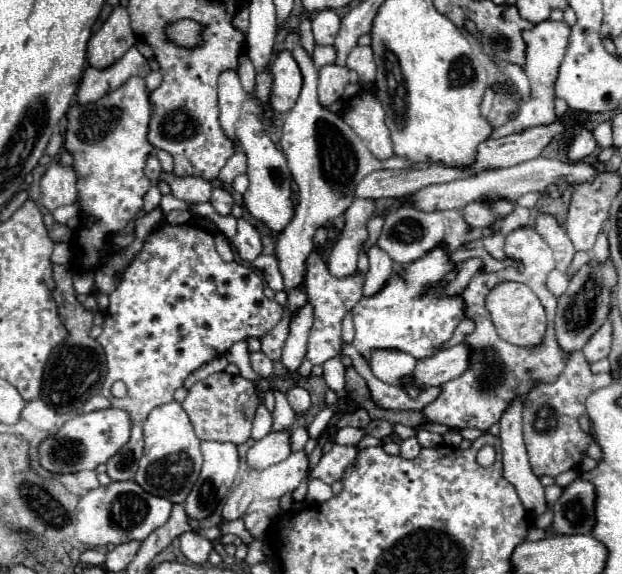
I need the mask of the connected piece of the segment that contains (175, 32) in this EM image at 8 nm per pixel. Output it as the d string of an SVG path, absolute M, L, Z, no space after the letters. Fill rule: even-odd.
M179 20L167 28L167 36L177 46L193 48L201 42L201 24L193 22L193 20Z

